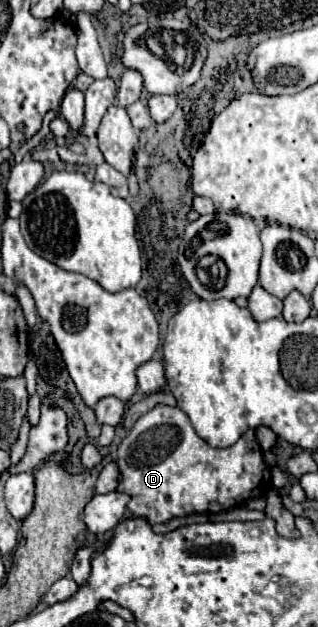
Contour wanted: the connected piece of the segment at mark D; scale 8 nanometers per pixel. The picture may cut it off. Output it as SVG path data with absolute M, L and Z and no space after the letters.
M157 405L139 417L121 441L115 463L121 473L117 491L131 497L127 505L131 517L141 517L149 525L169 523L173 517L189 517L191 513L229 511L253 497L263 497L267 487L273 487L271 469L265 465L251 429L235 445L215 449L195 433L179 407L167 405Z

